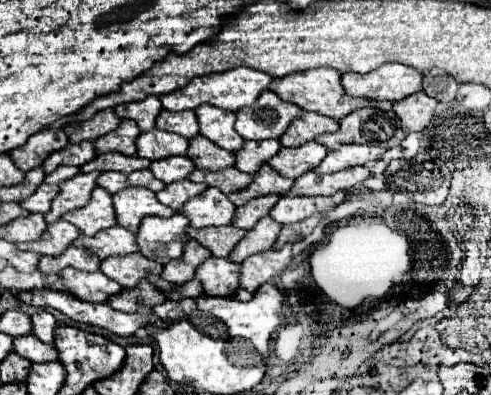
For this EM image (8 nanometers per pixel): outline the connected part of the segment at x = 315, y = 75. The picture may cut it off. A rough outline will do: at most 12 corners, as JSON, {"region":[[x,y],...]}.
{"region":[[335,69],[273,79],[283,101],[337,121],[393,103],[349,97]]}

